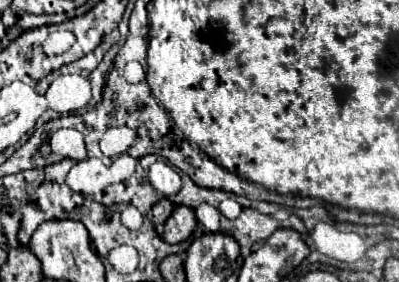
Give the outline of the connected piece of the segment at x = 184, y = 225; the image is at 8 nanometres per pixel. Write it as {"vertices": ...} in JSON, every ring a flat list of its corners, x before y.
{"vertices":[[176,205,174,213,164,223,164,241,170,245,186,241,192,235,192,231,196,229,196,225,198,225,198,221,196,221,194,209,190,209,186,205]]}

